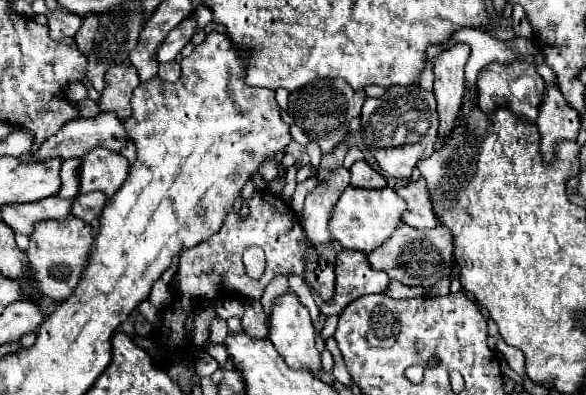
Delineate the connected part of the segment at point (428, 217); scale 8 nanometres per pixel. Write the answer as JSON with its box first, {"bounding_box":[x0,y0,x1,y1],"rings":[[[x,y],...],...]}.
{"bounding_box":[395,178,439,230],"rings":[[[419,178],[417,182],[409,182],[407,186],[397,188],[395,192],[407,202],[407,210],[401,214],[401,220],[405,224],[417,230],[439,226],[437,216],[433,214],[433,206],[429,202],[429,194],[427,194],[423,178]]]}

